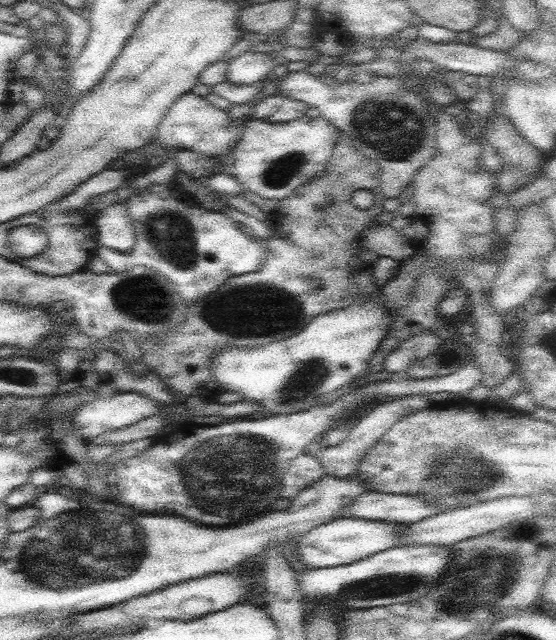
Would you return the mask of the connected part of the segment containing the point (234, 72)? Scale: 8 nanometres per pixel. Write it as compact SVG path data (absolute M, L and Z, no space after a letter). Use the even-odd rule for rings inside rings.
M245 51L229 60L226 81L240 85L258 82L276 65L278 63L266 53Z

